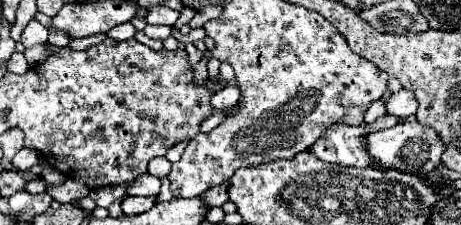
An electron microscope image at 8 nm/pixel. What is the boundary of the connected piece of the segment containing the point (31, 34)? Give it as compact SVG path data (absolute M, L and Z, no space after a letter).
M32 20L32 22L24 28L22 38L20 38L20 42L22 42L26 48L36 46L36 44L46 44L46 40L48 40L48 30L46 30L38 20Z

